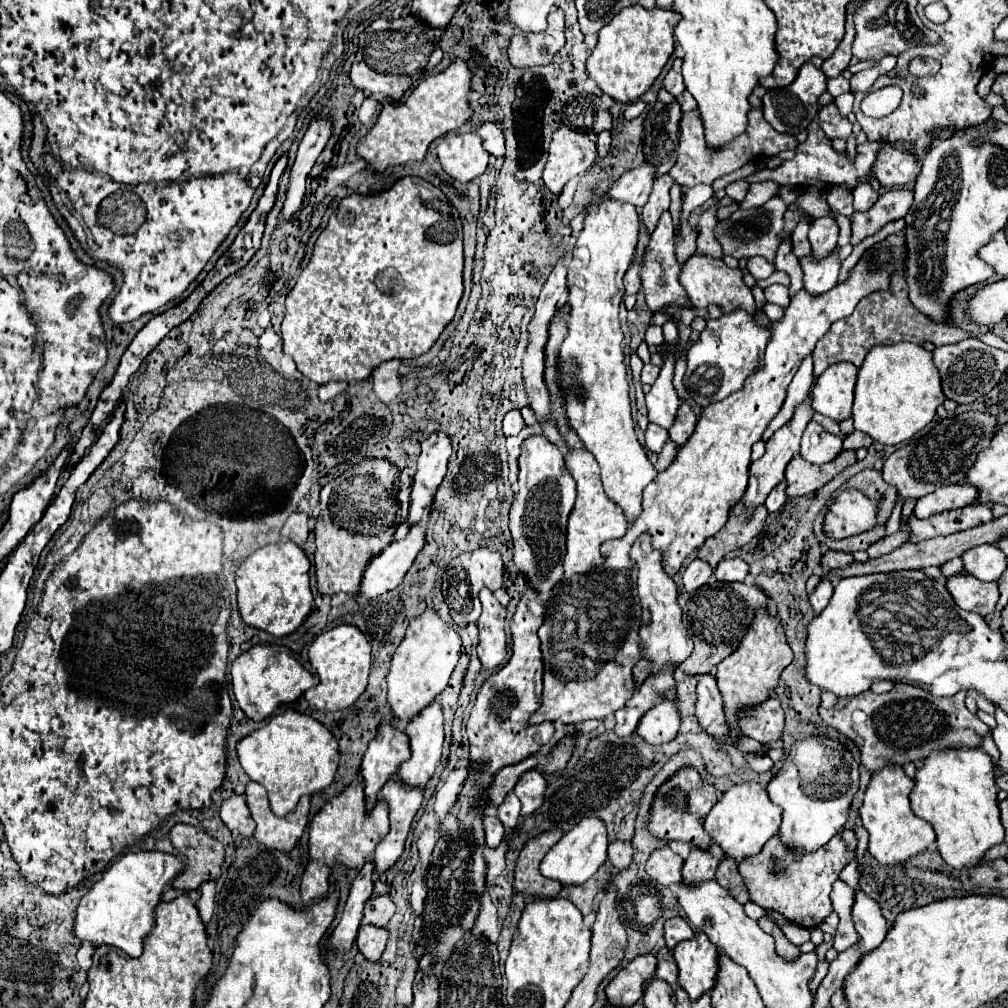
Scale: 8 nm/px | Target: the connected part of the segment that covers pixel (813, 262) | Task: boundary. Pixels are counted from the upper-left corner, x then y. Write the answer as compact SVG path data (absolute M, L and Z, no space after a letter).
M835 247L835 251L823 259L815 259L815 257L801 257L801 269L803 269L803 283L805 289L809 293L825 293L829 289L833 289L833 285L837 285L837 277L839 277L839 269L841 269L841 259L839 259L839 249Z

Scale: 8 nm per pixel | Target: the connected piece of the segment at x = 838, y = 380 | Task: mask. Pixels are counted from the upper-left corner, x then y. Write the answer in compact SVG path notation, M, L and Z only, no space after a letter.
M835 363L823 371L813 385L813 409L837 423L851 417L857 367L853 363Z

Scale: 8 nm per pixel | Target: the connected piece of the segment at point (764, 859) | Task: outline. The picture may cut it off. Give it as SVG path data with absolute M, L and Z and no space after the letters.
M835 835L827 845L809 855L797 855L795 851L789 851L777 837L773 837L769 839L769 843L765 843L761 855L743 859L739 863L739 873L751 893L751 901L761 905L763 909L781 911L789 921L811 929L831 915L831 887L837 881L841 869L855 857L857 853L849 851L839 835Z

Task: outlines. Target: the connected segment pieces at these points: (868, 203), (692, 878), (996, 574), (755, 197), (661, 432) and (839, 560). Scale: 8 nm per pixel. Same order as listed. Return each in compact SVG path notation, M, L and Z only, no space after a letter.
M857 185L853 189L853 209L855 211L867 211L877 201L877 191L873 191L869 185Z
M713 843L709 847L709 851L701 851L697 847L691 849L689 857L685 859L681 881L691 883L691 885L711 881L715 877L715 869L721 859L723 859L723 855L721 855L721 851L717 851L717 847L713 847Z
M983 543L977 545L961 555L963 567L969 575L981 579L981 581L997 581L1003 571L1007 569L1005 553L999 551L995 543Z
M761 181L761 183L753 183L749 187L747 197L741 201L741 209L749 209L749 207L759 207L761 203L765 203L769 197L777 195L779 191L779 183L775 181Z
M649 423L647 431L645 431L645 443L647 443L647 449L659 453L667 437L669 437L669 433L667 433L663 427L659 427L659 425L655 425L655 423Z
M827 551L821 559L821 567L825 573L837 569L837 567L845 567L845 563L851 563L853 561L853 555L851 553L843 553L843 551Z

